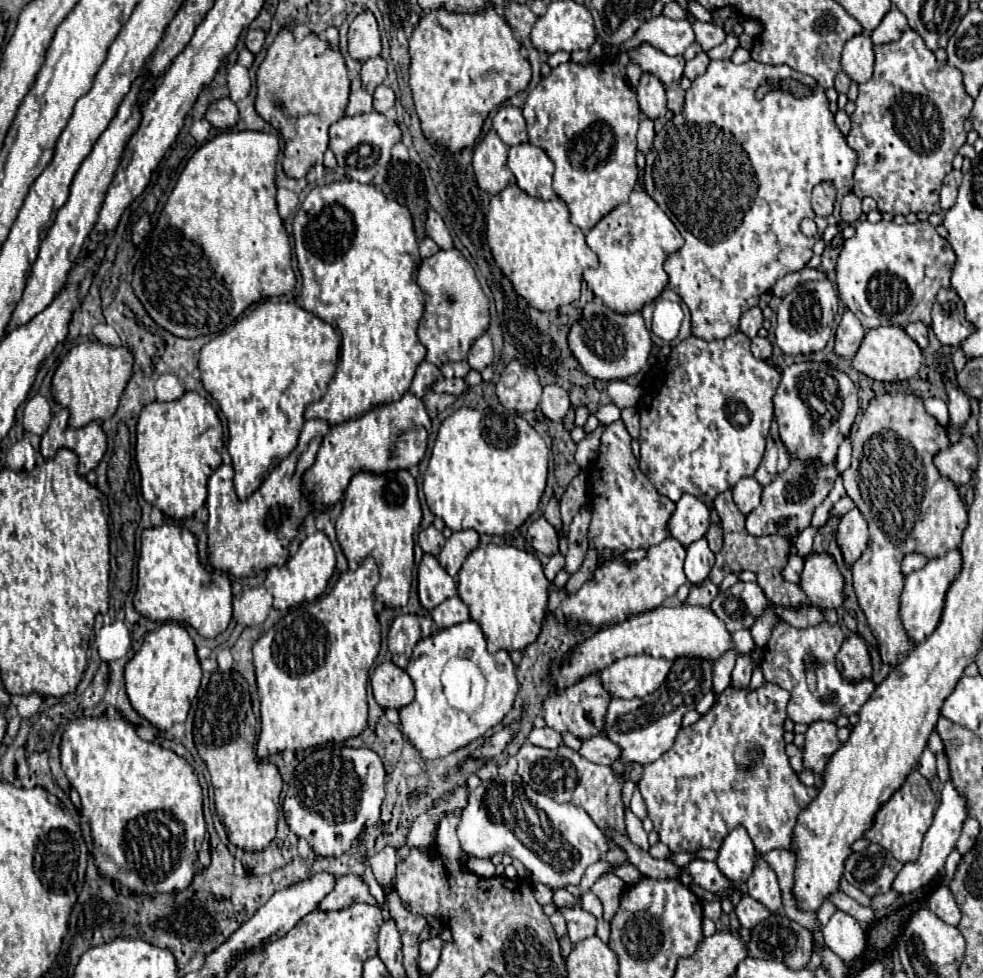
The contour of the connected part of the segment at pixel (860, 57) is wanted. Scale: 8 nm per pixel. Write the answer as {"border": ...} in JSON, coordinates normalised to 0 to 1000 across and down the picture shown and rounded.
{"border":[[[882,35],[868,37],[858,49],[858,57],[856,57],[858,74],[868,84],[878,86],[878,84],[882,84],[886,80],[888,65],[890,65],[890,57],[888,57],[886,39]]]}

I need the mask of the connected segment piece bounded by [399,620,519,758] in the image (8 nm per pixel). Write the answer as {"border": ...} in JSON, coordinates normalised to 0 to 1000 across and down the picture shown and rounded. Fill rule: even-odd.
{"border":[[[475,634],[469,638],[463,638],[459,642],[447,644],[445,648],[428,654],[416,675],[414,689],[422,699],[422,716],[410,724],[406,724],[408,734],[408,748],[414,753],[414,757],[424,765],[424,769],[430,775],[451,775],[477,759],[489,755],[495,746],[499,746],[504,740],[512,736],[512,732],[520,726],[524,710],[528,706],[526,693],[524,693],[524,681],[514,665],[506,669],[497,669],[493,663],[493,650],[489,648],[489,642],[485,636]],[[459,671],[475,671],[479,675],[485,675],[489,683],[495,689],[495,706],[493,706],[493,720],[479,732],[459,724],[453,716],[451,701],[449,701],[449,687]]]}

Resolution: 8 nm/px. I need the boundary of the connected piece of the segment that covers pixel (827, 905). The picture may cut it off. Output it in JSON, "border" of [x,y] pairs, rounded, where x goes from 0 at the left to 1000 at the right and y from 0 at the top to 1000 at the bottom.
{"border":[[[841,918],[841,920],[837,920],[837,924],[835,924],[835,928],[831,930],[831,937],[833,937],[833,943],[839,947],[841,945],[841,941],[847,937],[847,933],[849,933],[851,928],[847,926],[847,922]]]}

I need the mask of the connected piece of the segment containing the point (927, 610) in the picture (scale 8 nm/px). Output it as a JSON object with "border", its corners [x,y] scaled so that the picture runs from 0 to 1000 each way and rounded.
{"border":[[[967,562],[965,566],[961,566],[961,571],[949,571],[937,583],[931,583],[925,589],[921,589],[921,599],[919,599],[917,611],[915,611],[915,630],[917,630],[919,642],[923,644],[923,650],[929,658],[939,656],[953,642],[957,628],[959,628],[961,607],[963,607],[967,595],[974,591],[976,581],[978,581],[978,566],[976,566],[976,562]]]}

